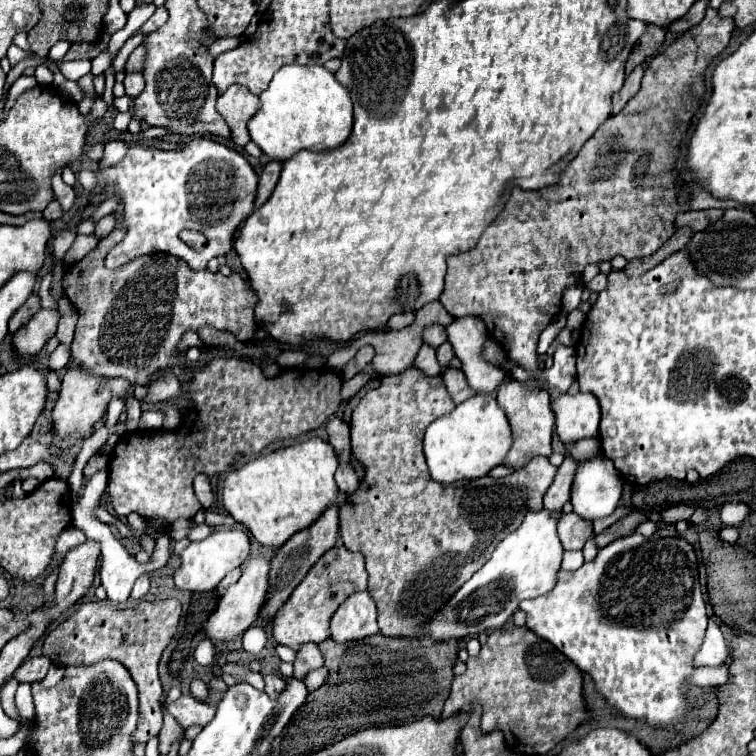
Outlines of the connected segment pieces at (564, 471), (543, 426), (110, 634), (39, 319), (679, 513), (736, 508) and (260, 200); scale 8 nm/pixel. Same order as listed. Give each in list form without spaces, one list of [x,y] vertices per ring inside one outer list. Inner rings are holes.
[[[565,458],[563,464],[557,468],[555,480],[543,496],[543,504],[547,510],[561,510],[565,502],[569,502],[569,490],[573,484],[577,464],[571,458]]]
[[[507,380],[497,388],[497,402],[505,410],[515,438],[513,448],[509,450],[503,464],[511,468],[523,468],[535,456],[549,456],[555,428],[555,414],[549,408],[549,394],[545,390],[531,390],[523,382]]]
[[[157,600],[145,602],[143,612],[125,608],[117,610],[105,602],[81,604],[65,622],[53,628],[43,642],[43,656],[47,656],[57,666],[89,666],[103,658],[119,660],[127,666],[133,680],[137,680],[141,702],[139,702],[139,722],[133,736],[135,744],[145,744],[149,738],[157,736],[163,722],[163,688],[157,674],[157,664],[161,652],[171,642],[177,622],[181,616],[181,604],[177,600]]]
[[[39,310],[21,330],[13,334],[13,350],[19,356],[39,354],[47,340],[55,334],[59,322],[57,310]]]
[[[677,504],[677,506],[671,506],[667,510],[661,512],[661,522],[665,524],[675,524],[679,520],[689,520],[691,514],[693,514],[695,506],[689,506],[689,504]]]
[[[725,504],[721,508],[721,522],[727,524],[727,526],[733,526],[733,524],[739,524],[745,516],[749,514],[749,508],[743,506],[743,504]]]
[[[271,160],[271,162],[263,168],[263,174],[261,174],[261,178],[259,178],[259,188],[257,188],[259,194],[257,194],[255,208],[263,206],[263,204],[269,200],[273,188],[277,186],[277,180],[279,180],[281,168],[283,168],[283,162],[277,162],[277,160]]]

